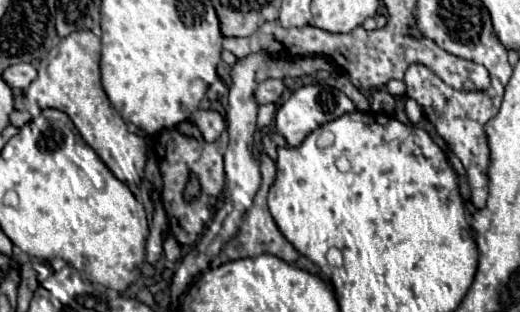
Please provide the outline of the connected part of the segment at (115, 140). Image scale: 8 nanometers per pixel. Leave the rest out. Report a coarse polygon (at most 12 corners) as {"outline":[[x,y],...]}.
{"outline":[[61,39],[25,91],[65,111],[109,171],[145,177],[145,141],[101,87],[101,41]]}

